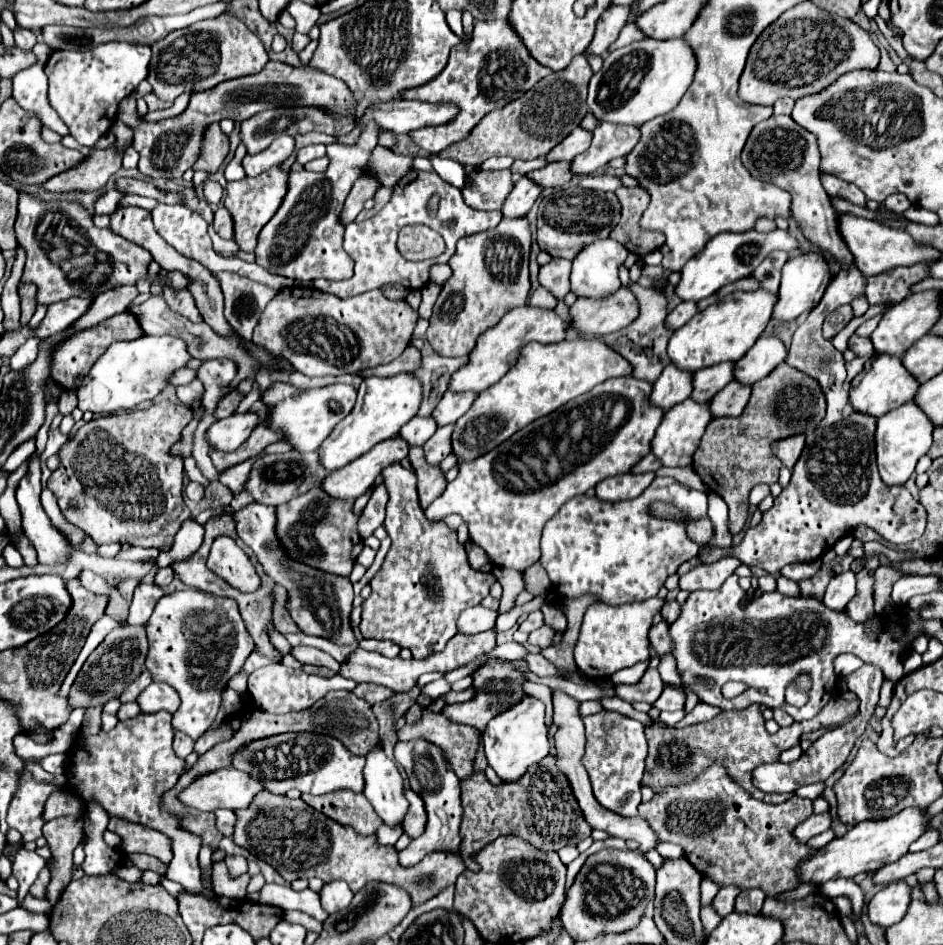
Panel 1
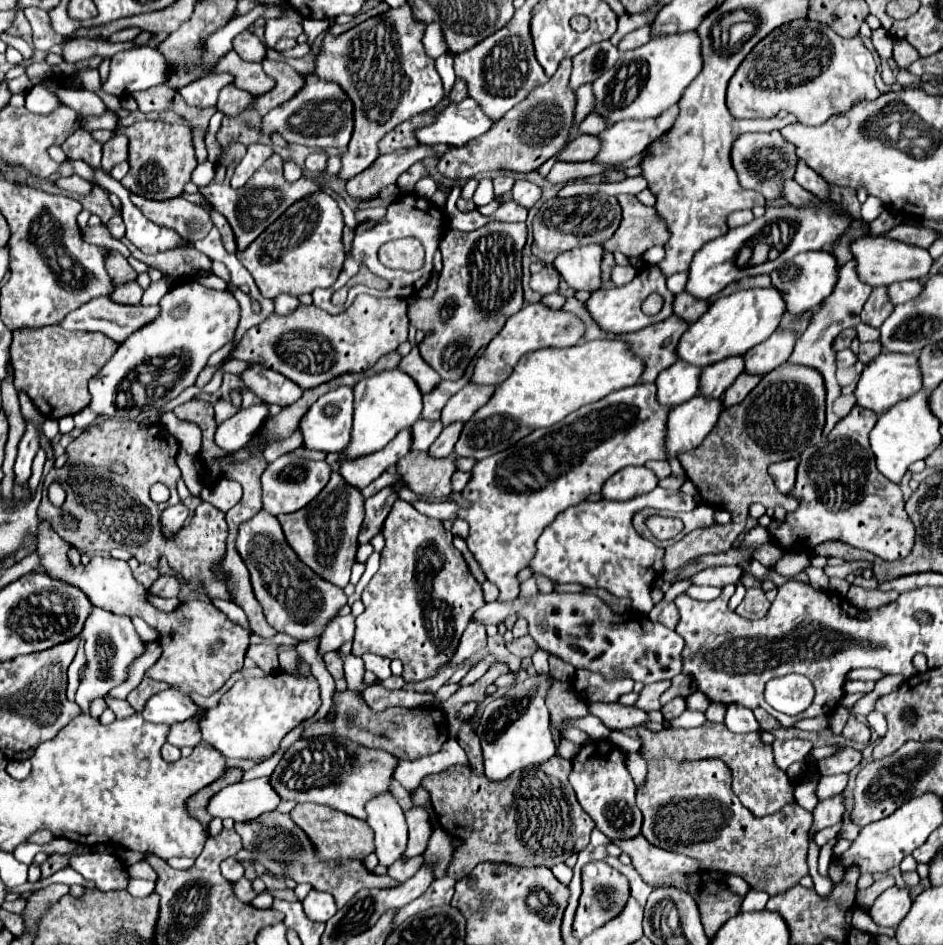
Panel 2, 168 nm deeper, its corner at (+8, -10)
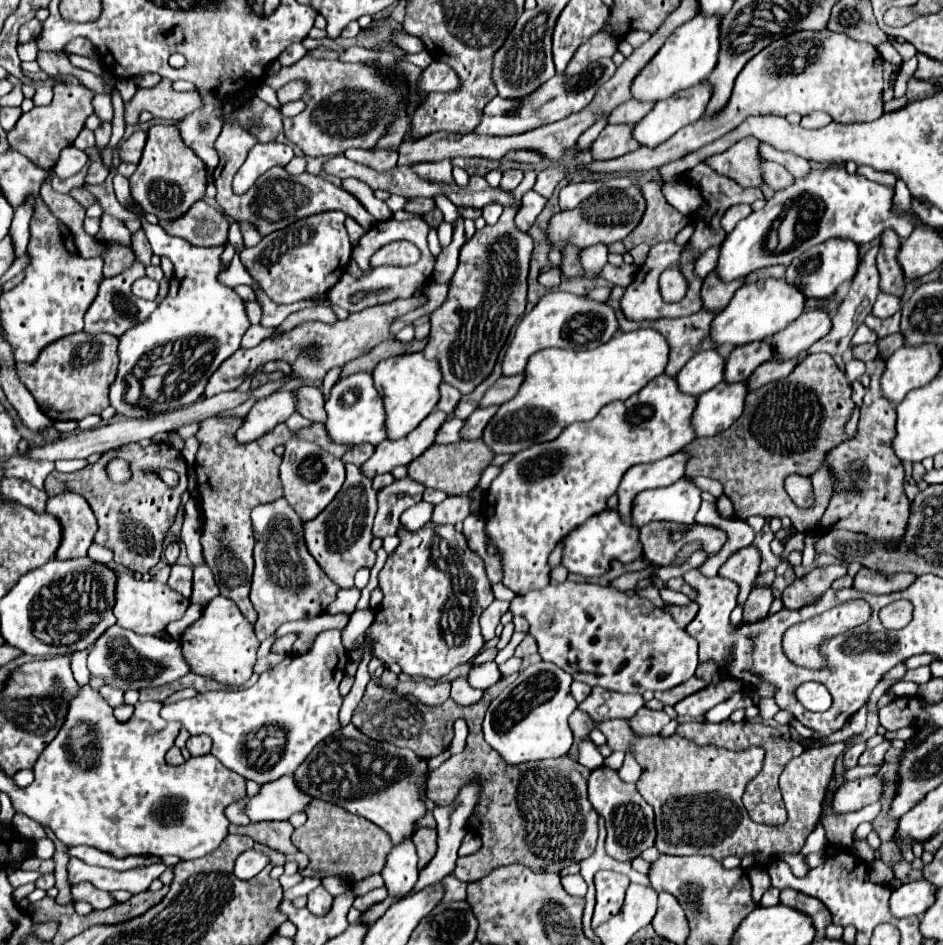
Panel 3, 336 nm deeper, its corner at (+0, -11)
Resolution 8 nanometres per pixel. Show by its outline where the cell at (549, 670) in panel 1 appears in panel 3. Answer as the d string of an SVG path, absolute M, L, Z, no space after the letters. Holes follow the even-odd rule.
M486 662L478 668L472 668L468 674L468 684L472 688L490 688L500 680L500 672L498 672L498 664L496 662Z

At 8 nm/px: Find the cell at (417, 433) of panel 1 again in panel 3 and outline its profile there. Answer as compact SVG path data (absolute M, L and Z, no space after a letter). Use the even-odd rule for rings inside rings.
M448 418L440 428L438 428L438 434L436 434L436 444L450 444L450 442L458 442L460 438L460 428L464 426L464 420L460 418Z

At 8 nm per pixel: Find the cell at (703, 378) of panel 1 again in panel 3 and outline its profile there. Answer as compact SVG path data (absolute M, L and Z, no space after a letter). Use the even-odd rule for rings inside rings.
M752 342L732 350L724 368L724 382L746 382L758 364L772 356L770 342Z

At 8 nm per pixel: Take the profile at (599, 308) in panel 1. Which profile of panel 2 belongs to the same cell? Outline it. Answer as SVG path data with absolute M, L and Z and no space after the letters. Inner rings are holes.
M646 263L644 269L640 269L640 273L626 285L622 287L612 287L612 289L598 289L592 293L592 297L588 299L588 311L592 313L592 317L598 321L598 325L608 331L608 333L616 333L616 335L622 335L622 333L630 333L630 331L638 331L642 327L648 327L652 323L658 323L658 321L664 321L666 317L672 315L672 303L674 303L674 293L670 293L666 289L666 277L664 273L658 269L658 265L654 263ZM658 291L662 297L664 297L664 307L658 315L644 315L642 313L642 303L644 299Z

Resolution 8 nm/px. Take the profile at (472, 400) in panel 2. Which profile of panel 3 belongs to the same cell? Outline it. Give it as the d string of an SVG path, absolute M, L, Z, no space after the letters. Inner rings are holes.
M522 374L518 376L500 376L482 396L478 406L500 406L504 402L508 402L510 398L516 396L520 384L522 384Z

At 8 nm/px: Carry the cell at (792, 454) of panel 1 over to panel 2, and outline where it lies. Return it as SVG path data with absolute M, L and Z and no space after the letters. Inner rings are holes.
M780 461L770 465L770 475L778 487L780 493L790 493L794 489L796 481L796 461Z

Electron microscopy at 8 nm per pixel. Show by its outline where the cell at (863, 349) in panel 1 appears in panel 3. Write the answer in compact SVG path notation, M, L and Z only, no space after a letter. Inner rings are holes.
M890 334L890 336L886 336L886 338L882 338L880 342L878 342L878 350L880 350L880 356L884 356L884 360L890 356L890 354L894 354L900 346L904 344L904 338L902 338L902 334Z

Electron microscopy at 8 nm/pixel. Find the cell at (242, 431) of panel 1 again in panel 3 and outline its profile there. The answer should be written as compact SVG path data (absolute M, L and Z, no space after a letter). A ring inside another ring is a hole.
M274 392L266 398L256 400L244 418L242 426L236 430L236 440L248 444L270 432L278 422L286 422L290 414L296 412L296 398L292 392Z

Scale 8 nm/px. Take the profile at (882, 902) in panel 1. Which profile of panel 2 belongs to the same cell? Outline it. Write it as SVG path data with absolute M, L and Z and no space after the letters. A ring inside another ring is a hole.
M908 887L886 889L870 909L870 917L880 927L896 927L910 911L912 897Z

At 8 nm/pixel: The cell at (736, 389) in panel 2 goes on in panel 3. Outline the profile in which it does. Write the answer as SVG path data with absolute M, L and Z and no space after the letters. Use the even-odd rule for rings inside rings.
M792 358L792 360L788 360L788 362L772 362L772 360L768 360L768 362L760 364L760 366L754 370L754 374L748 378L746 386L750 386L750 392L752 392L752 390L756 390L756 388L760 388L760 386L764 386L764 384L768 384L768 382L786 378L796 364L798 364L798 358Z

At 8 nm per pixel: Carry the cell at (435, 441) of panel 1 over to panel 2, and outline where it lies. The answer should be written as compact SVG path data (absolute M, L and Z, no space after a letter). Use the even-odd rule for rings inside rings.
M456 421L456 423L450 423L448 427L444 427L444 431L440 433L440 437L430 447L430 455L434 455L434 457L446 457L454 449L454 445L456 445L456 441L460 437L462 427L464 427L462 421Z

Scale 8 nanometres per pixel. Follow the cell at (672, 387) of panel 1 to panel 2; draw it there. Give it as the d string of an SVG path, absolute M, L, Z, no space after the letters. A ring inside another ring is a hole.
M676 361L672 367L662 371L656 379L658 401L670 407L686 403L698 393L700 373L702 373L700 367L690 365L686 361Z

